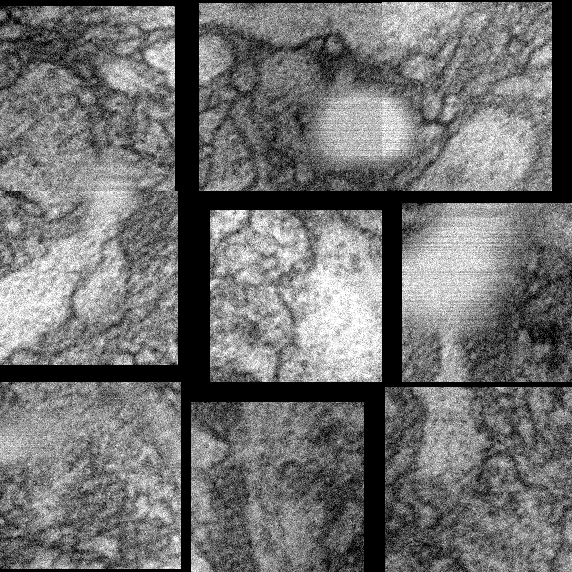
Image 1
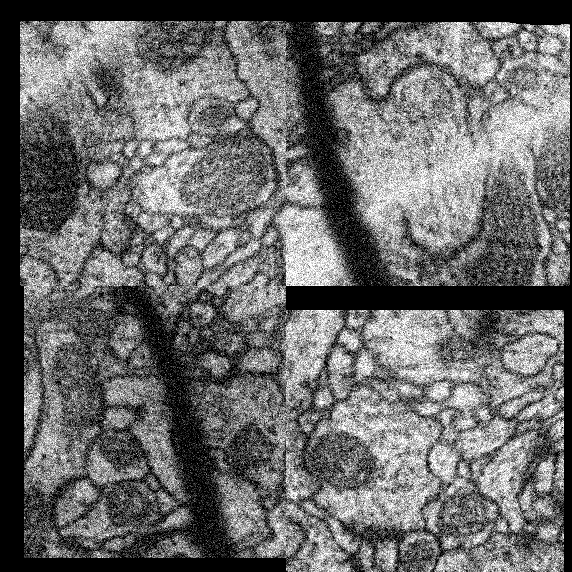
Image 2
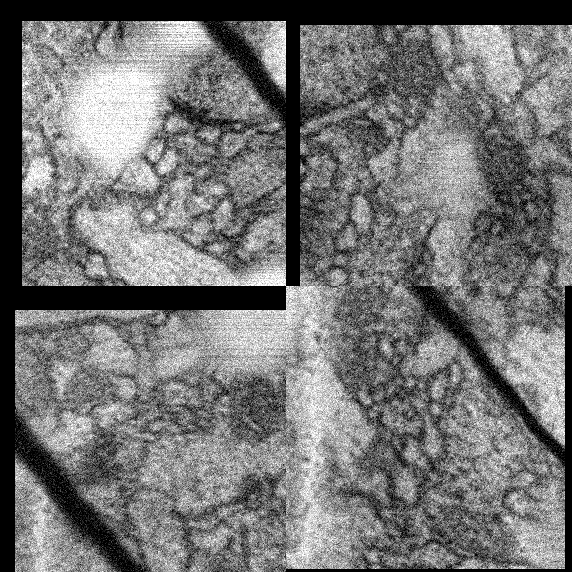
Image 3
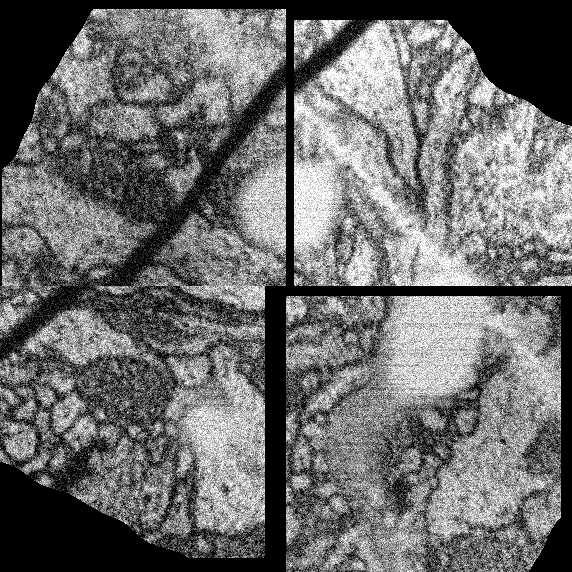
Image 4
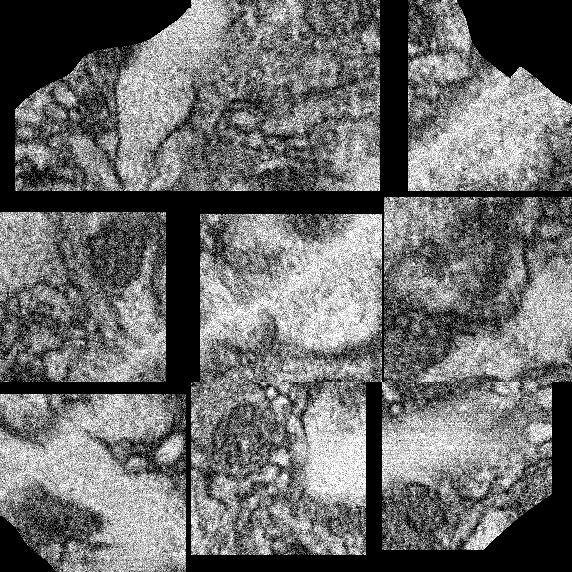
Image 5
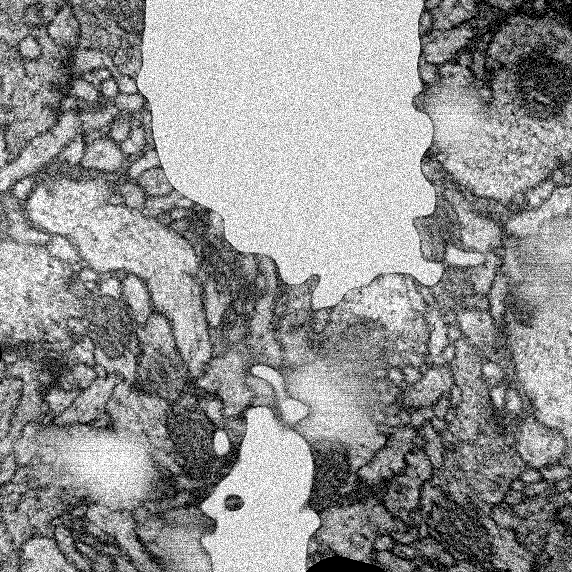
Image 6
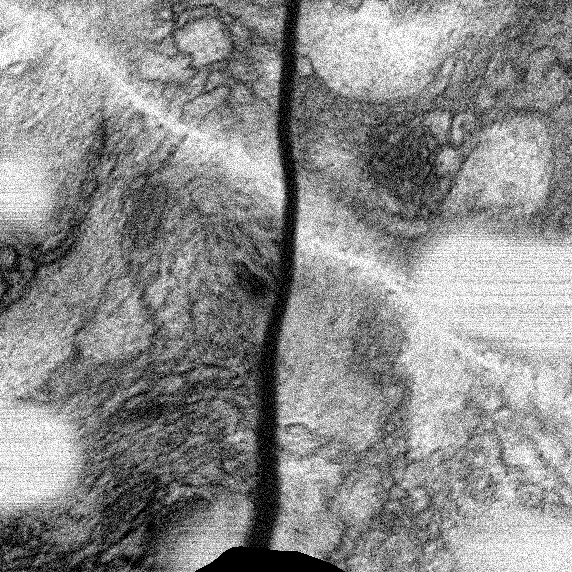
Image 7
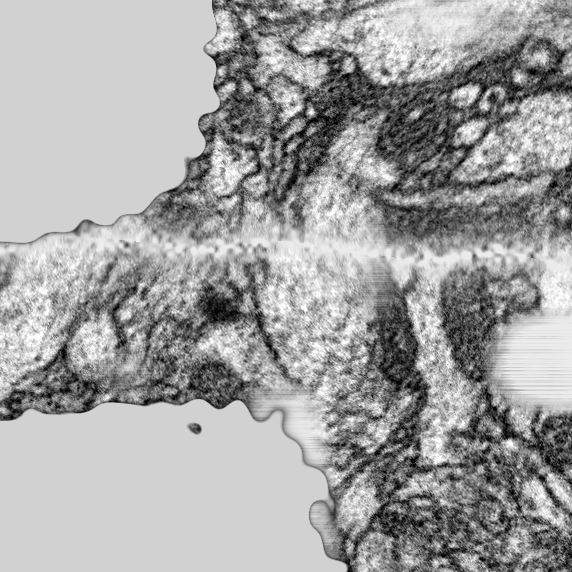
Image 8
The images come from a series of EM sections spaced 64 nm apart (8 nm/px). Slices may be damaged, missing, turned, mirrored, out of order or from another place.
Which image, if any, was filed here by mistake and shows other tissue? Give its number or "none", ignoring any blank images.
2

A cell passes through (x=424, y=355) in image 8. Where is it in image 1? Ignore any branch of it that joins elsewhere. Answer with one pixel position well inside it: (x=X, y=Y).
(x=477, y=355)

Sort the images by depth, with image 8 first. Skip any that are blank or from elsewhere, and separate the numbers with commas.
8, 7, 1, 5, 4, 6, 3

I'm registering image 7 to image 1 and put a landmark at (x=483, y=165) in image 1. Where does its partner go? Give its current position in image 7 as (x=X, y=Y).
(x=495, y=196)

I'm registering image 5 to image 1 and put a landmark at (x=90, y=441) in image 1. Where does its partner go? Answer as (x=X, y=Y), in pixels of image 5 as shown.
(x=279, y=55)

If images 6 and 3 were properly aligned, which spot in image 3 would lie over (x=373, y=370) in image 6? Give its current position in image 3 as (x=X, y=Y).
(x=365, y=341)

